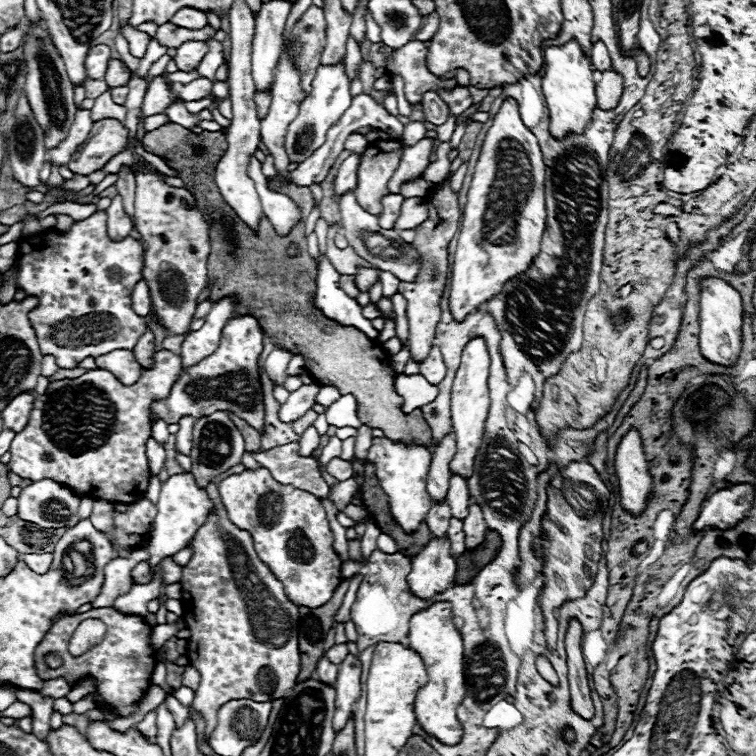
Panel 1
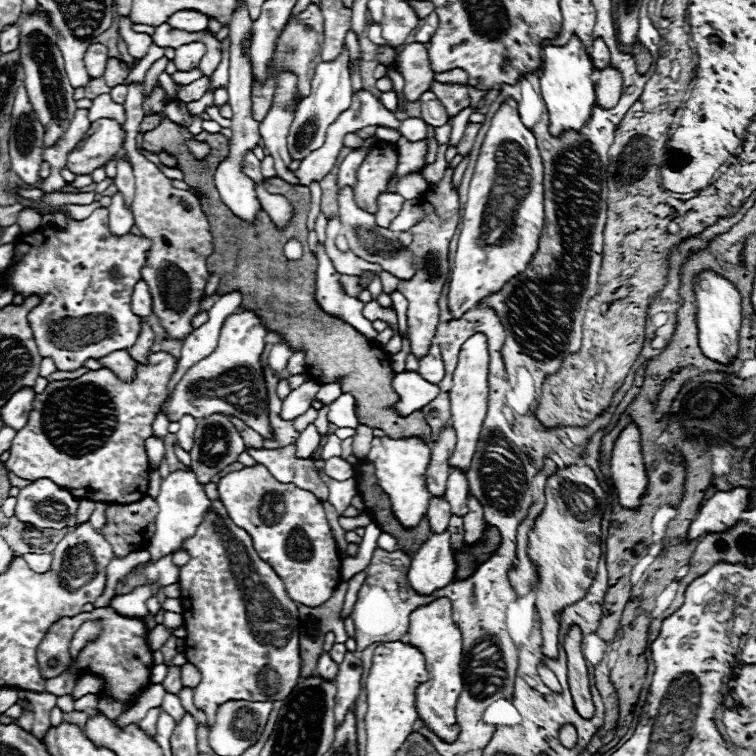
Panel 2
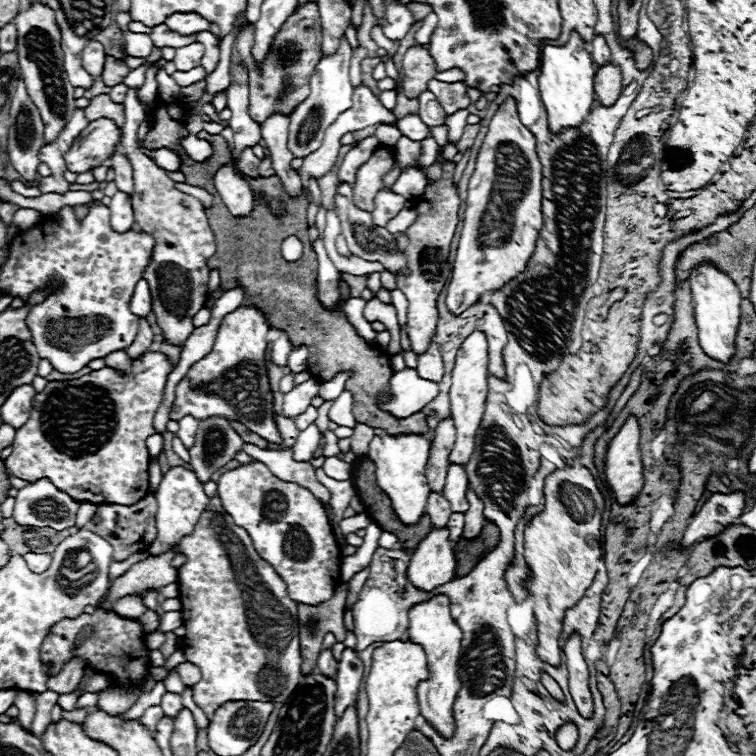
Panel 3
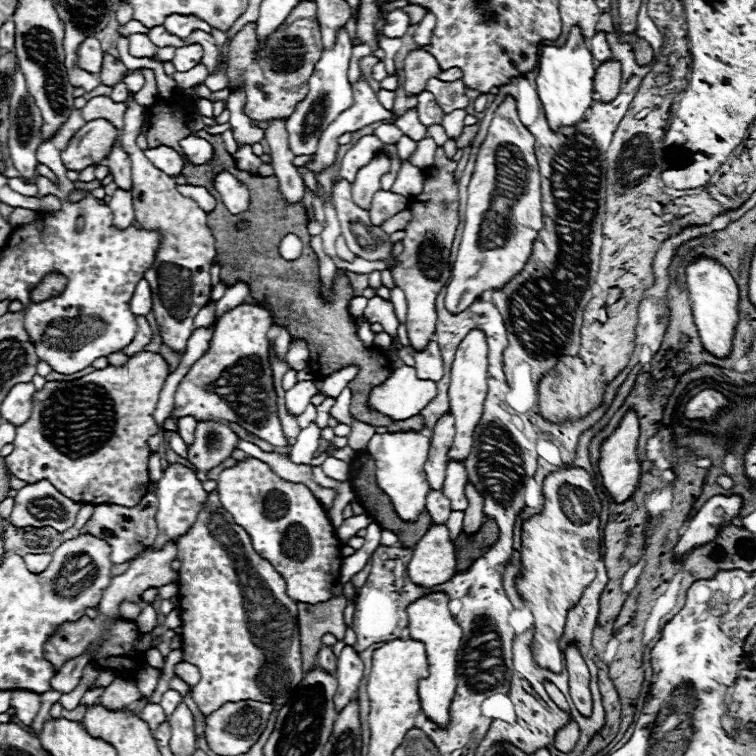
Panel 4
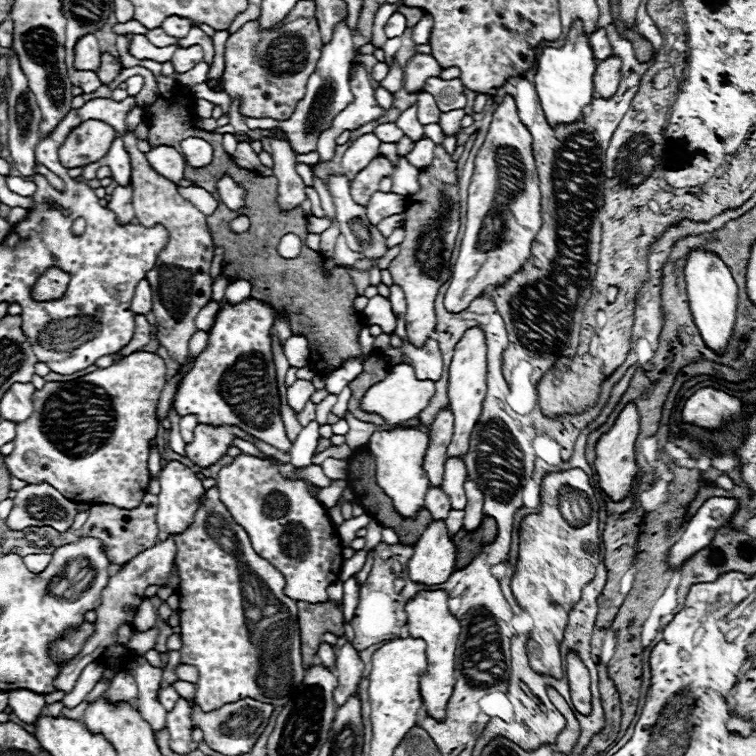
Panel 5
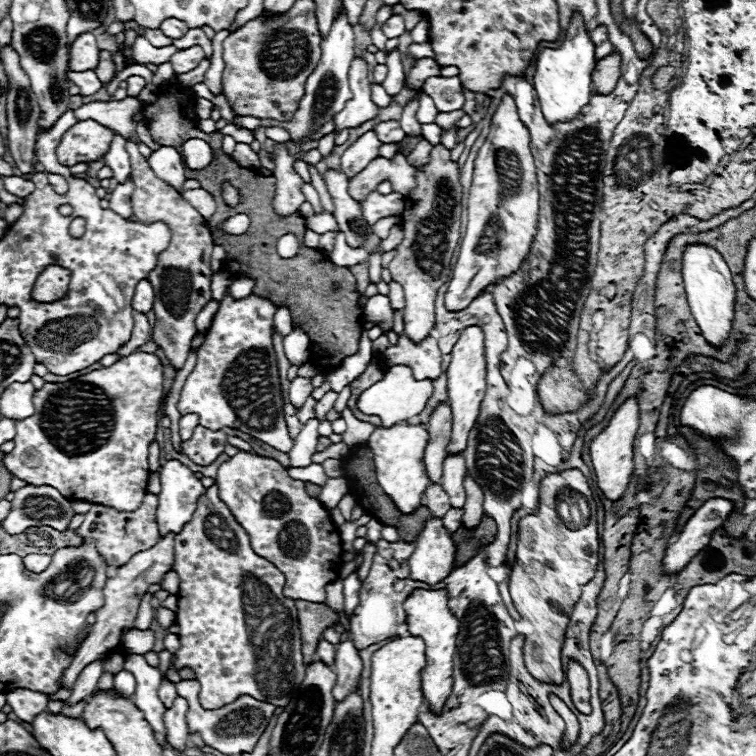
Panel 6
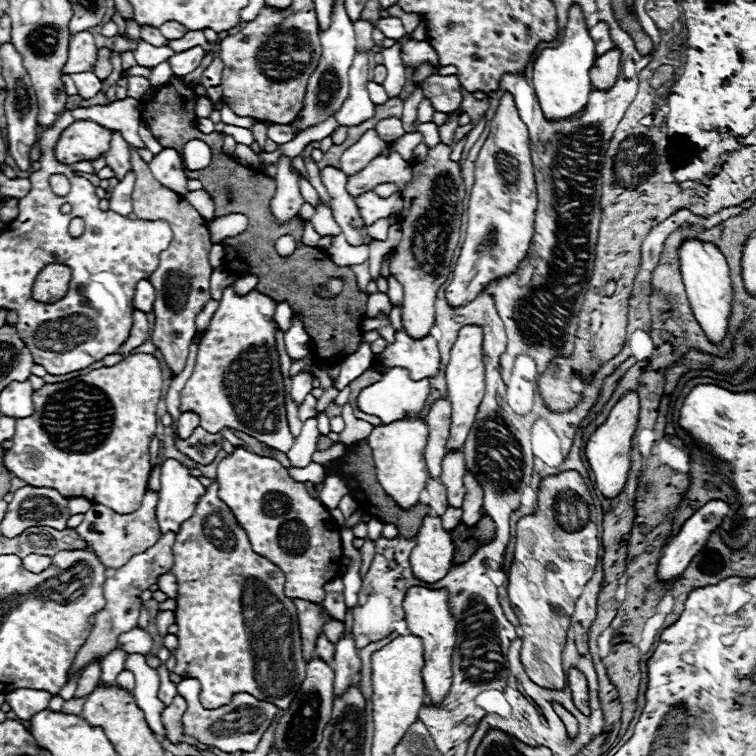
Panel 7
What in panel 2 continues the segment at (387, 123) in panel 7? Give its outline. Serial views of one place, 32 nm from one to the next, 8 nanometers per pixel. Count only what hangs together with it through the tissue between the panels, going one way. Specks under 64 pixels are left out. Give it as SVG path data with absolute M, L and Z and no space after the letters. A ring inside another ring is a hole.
M376 128L376 134L374 134L380 142L388 142L388 144L396 144L398 138L400 138L400 132L392 130L392 128Z

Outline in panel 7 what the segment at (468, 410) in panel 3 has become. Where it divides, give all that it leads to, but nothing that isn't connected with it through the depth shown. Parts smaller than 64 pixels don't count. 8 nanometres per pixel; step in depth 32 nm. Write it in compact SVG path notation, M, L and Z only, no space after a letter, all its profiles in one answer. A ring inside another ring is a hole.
M468 324L458 330L456 344L450 350L450 362L446 364L446 386L448 386L448 398L452 404L452 424L450 424L450 436L448 436L448 450L462 450L466 436L474 424L478 406L484 398L484 354L482 354L482 328L478 324Z

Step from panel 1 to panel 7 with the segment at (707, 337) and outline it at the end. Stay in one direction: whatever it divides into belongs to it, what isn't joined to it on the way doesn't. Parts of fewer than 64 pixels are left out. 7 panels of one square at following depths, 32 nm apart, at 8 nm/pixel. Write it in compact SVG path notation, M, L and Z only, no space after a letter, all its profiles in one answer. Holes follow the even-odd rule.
M692 238L680 244L678 256L680 256L682 280L684 280L694 316L702 326L702 330L706 332L706 336L712 342L720 342L728 330L728 316L730 316L730 304L732 304L732 280L730 280L728 262L724 254L716 248L716 244L700 242Z

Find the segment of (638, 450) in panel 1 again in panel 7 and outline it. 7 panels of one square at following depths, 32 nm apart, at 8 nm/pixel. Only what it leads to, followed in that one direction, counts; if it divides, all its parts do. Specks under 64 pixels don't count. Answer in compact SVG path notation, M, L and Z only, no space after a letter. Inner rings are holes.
M630 390L626 392L610 410L608 418L604 424L600 424L594 434L590 434L584 452L590 464L590 470L594 474L596 480L596 488L606 496L606 498L614 498L622 492L624 484L626 484L626 476L630 470L630 448L632 448L632 438L636 432L636 424L638 424L638 392Z

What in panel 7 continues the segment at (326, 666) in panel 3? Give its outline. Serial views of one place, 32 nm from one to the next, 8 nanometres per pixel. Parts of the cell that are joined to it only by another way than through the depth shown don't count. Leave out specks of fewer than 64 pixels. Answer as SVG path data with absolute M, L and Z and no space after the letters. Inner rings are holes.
M320 632L320 636L316 638L316 656L328 664L334 658L334 644L324 636L324 632Z

